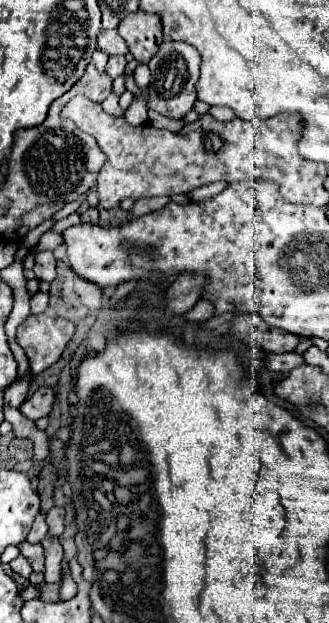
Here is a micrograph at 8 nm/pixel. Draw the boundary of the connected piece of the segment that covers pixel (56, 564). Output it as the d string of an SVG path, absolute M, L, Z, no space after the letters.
M46 537L42 541L46 553L46 583L60 583L62 581L62 545L56 537Z

